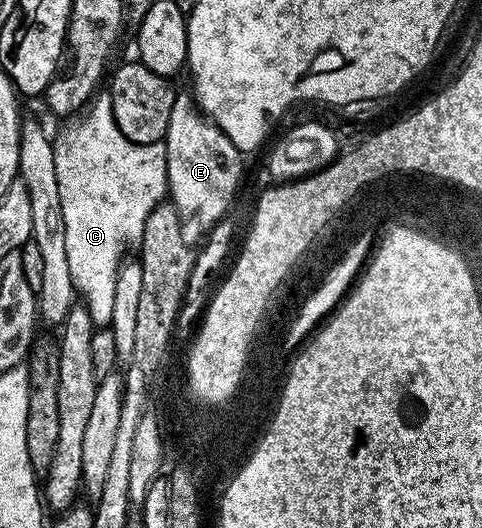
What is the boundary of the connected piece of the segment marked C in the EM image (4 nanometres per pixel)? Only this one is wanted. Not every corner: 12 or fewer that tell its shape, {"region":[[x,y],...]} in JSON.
{"region":[[99,93],[54,136],[65,254],[108,326],[127,246],[168,198],[166,142]]}

